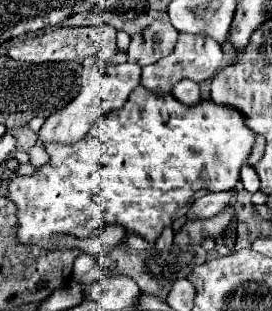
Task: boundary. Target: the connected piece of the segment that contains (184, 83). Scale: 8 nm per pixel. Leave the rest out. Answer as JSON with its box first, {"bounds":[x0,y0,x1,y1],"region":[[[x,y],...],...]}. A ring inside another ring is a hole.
{"bounds":[173,79,201,105],"region":[[[181,79],[175,87],[173,87],[173,97],[185,105],[197,105],[201,101],[199,95],[199,85],[195,81],[189,79]]]}

